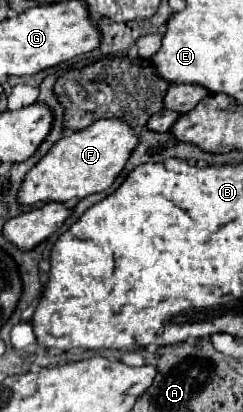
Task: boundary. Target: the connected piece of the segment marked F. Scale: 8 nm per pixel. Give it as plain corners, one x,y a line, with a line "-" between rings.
118,118
94,122
86,130
68,132
48,150
48,154
36,166
26,172
18,190
18,202
72,202
102,192
110,188
114,178
122,172
136,144
138,136
130,130
130,126
126,126
126,122
118,122

